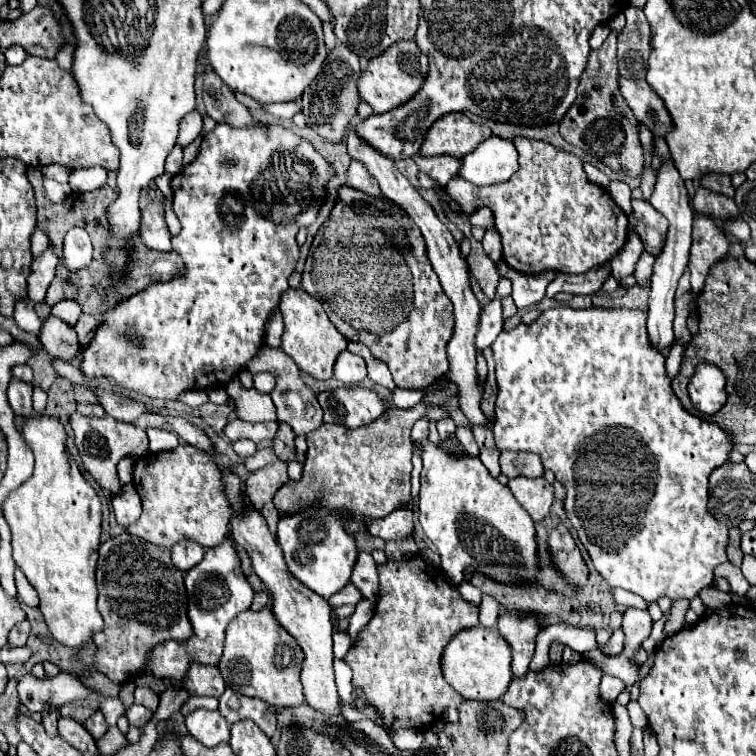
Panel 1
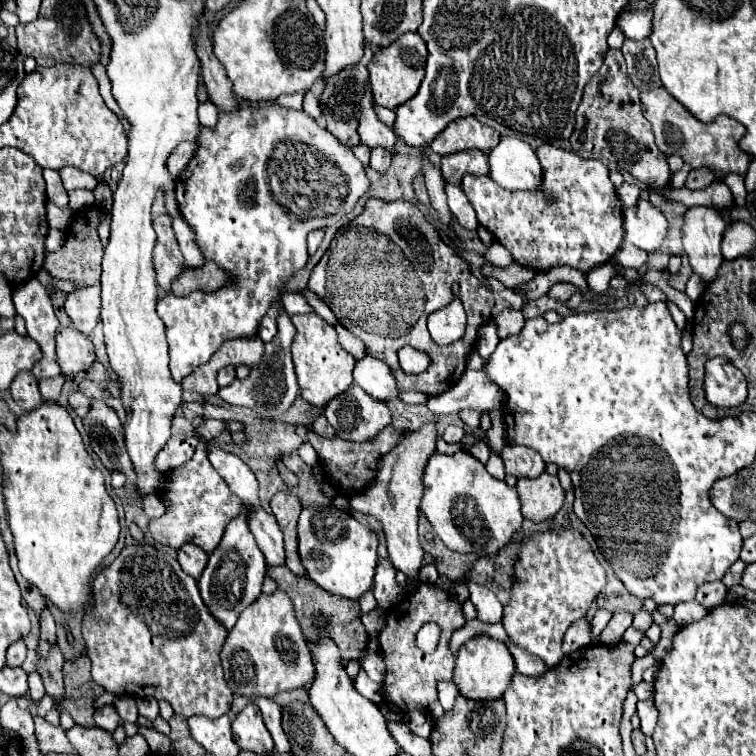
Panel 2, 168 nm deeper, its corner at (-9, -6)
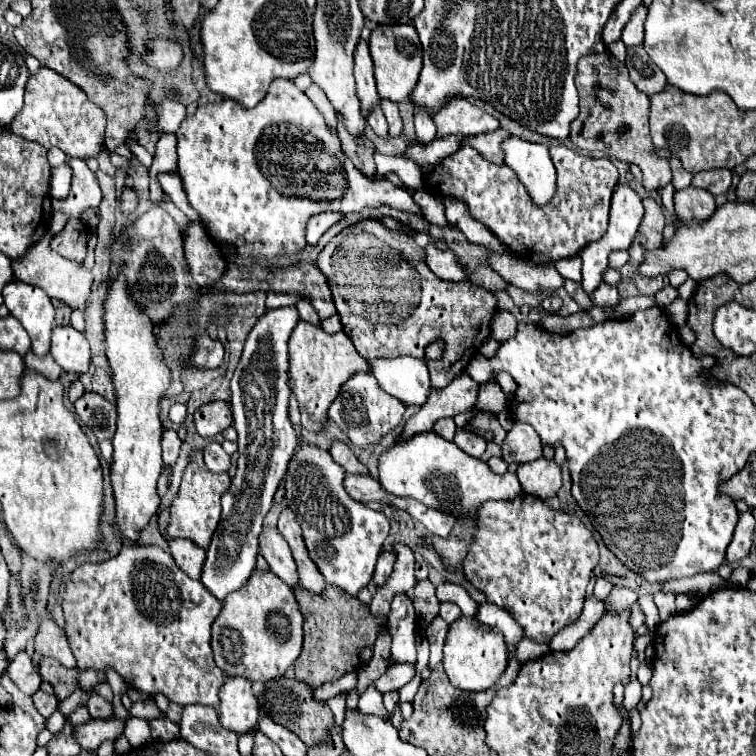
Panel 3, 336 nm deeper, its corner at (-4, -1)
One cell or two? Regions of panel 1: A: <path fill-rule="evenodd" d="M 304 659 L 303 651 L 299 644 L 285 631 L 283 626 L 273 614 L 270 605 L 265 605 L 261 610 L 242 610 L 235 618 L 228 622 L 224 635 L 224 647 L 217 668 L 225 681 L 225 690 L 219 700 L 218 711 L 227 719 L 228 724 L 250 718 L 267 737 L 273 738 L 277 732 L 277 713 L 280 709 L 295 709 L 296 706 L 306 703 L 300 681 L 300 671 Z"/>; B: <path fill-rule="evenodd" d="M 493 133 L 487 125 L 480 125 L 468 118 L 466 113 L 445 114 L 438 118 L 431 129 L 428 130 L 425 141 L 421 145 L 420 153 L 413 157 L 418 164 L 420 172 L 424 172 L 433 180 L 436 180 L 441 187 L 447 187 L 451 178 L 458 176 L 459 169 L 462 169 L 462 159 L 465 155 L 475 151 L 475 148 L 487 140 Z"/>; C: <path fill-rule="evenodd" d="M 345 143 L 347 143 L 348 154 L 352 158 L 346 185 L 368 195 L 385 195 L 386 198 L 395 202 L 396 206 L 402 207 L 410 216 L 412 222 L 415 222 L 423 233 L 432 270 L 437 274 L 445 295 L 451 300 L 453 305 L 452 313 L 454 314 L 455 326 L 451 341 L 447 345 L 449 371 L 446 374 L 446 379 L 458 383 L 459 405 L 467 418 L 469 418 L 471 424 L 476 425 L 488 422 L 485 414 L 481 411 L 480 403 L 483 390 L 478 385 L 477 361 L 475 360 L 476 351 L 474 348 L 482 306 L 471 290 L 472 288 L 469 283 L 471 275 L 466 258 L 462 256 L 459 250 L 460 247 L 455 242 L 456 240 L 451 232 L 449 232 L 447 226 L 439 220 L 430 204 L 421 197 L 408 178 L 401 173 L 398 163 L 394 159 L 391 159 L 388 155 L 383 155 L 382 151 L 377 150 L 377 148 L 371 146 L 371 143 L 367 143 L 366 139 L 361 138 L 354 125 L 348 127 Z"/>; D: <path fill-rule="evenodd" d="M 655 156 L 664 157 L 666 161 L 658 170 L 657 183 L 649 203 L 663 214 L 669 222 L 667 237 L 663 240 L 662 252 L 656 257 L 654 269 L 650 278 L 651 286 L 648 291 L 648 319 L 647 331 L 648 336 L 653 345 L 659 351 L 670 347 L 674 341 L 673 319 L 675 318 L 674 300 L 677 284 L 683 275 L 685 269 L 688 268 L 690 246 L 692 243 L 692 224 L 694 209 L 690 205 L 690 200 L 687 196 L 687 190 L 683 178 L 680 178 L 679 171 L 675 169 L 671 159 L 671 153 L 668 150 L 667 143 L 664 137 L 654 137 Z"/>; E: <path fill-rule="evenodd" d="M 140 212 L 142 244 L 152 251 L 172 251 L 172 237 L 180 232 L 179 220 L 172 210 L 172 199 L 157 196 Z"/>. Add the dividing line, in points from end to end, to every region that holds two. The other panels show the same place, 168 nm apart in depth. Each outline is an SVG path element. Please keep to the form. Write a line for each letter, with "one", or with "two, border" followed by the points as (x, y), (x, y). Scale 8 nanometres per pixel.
A: two, border (226, 687), (228, 686), (244, 695), (261, 697), (279, 709)
B: two, border (419, 153), (426, 156), (446, 153), (461, 159)
C: two, border (352, 160), (358, 159), (364, 165), (378, 184), (382, 194)
D: one
E: two, border (164, 198), (164, 222), (171, 237)

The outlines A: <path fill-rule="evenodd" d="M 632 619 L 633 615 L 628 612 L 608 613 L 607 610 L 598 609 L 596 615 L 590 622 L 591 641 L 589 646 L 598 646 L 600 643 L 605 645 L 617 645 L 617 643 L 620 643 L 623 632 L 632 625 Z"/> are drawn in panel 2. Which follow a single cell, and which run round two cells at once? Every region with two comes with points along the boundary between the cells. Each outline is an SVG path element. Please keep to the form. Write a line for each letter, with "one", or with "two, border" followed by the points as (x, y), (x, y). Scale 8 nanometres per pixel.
A: two, border (612, 613), (599, 636), (601, 642)

